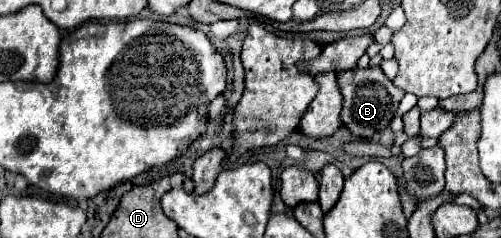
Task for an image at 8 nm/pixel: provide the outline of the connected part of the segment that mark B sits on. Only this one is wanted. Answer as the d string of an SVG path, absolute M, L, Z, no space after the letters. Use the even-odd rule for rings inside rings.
M368 67L368 69L348 69L344 73L338 73L338 85L344 95L344 107L342 107L342 121L344 125L358 137L372 137L374 133L380 133L388 127L392 117L396 115L398 103L404 97L404 89L398 89L380 67Z

